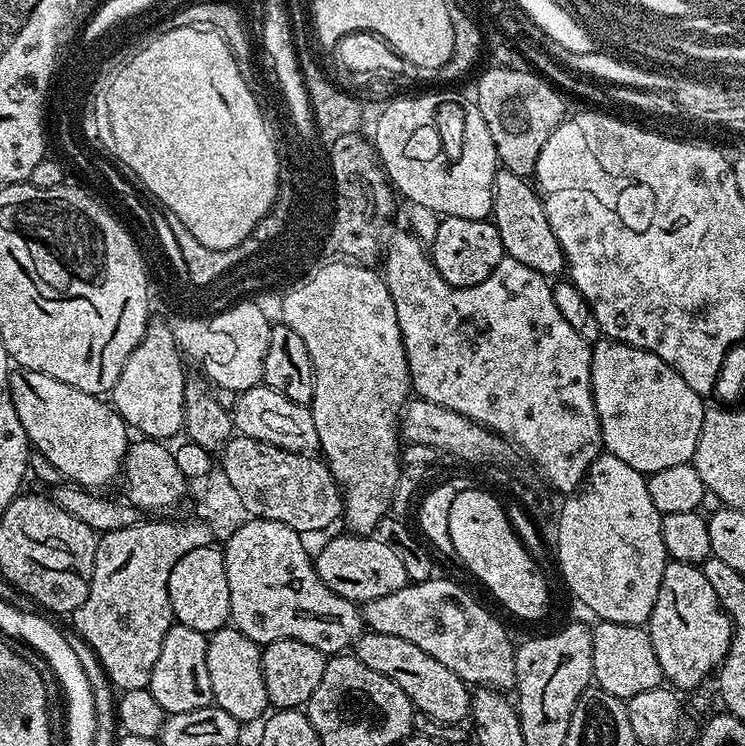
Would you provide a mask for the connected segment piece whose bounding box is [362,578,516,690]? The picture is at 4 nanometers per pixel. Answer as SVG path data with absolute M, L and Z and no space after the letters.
M433 578L423 580L420 584L409 582L402 590L386 594L386 598L367 601L363 605L364 623L371 631L378 634L394 634L394 638L406 638L414 642L418 650L426 650L430 658L438 658L442 666L454 670L469 686L483 686L497 690L512 690L516 686L516 648L508 632L467 592L459 588L452 580Z

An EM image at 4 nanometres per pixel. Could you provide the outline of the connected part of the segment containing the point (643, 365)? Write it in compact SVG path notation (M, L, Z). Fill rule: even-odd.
M607 338L595 341L592 344L592 397L607 455L622 458L626 466L651 474L689 463L696 453L706 411L705 397L690 390L690 386L686 386L686 378L654 353Z

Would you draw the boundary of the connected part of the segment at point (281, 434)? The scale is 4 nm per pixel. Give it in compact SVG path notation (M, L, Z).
M261 382L255 388L247 389L236 397L236 404L231 408L232 426L239 435L249 436L258 442L270 442L282 450L301 454L312 454L320 447L318 430L314 430L314 418L309 405L290 402L278 390L269 388Z

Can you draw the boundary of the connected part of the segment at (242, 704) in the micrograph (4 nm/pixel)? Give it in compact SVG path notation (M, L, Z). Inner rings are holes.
M225 626L208 636L206 667L210 673L210 690L215 707L226 710L226 714L241 722L259 721L270 708L262 674L261 651L261 645L255 644L234 626Z

